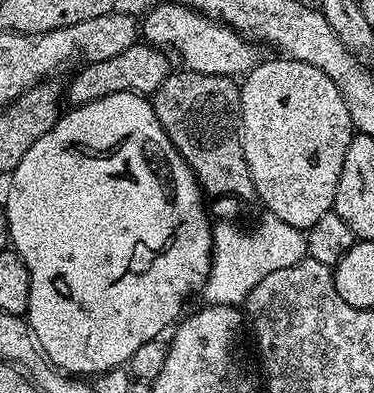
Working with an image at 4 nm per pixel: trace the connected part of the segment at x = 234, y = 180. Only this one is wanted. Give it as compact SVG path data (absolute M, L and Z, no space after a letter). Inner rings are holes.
M188 71L170 72L163 83L151 94L153 110L171 143L179 151L179 155L191 167L201 185L206 198L230 197L233 201L253 201L253 180L247 167L247 159L243 155L241 142L241 87L231 77L208 77L202 73Z

